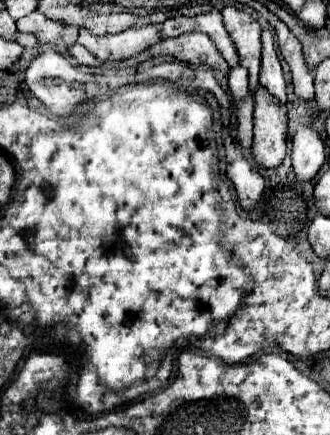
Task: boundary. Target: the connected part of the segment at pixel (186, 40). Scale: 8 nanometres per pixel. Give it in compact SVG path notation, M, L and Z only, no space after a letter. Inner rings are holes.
M191 32L191 34L183 34L183 36L177 36L177 38L163 40L157 46L153 46L151 50L135 56L135 64L145 62L149 58L157 58L157 56L173 56L181 62L189 62L189 64L195 64L195 66L207 64L207 66L219 70L225 76L229 72L227 62L221 58L221 54L217 52L211 38L201 34L201 32Z

